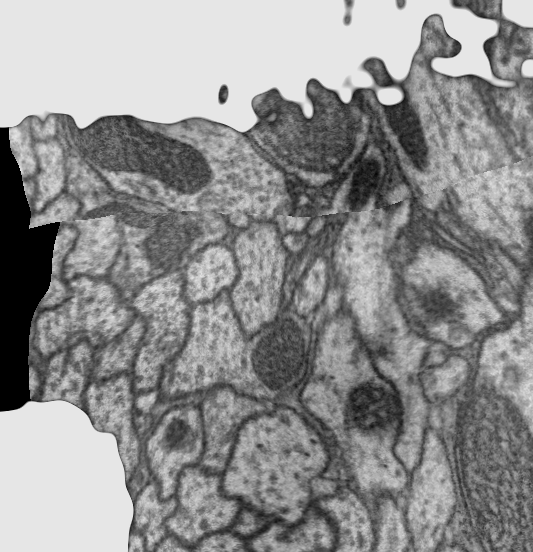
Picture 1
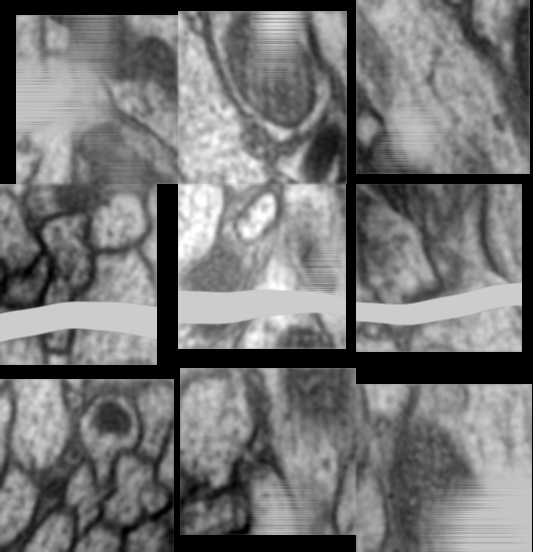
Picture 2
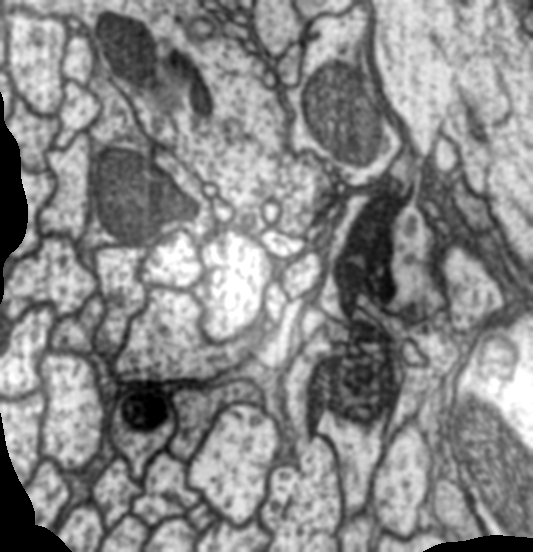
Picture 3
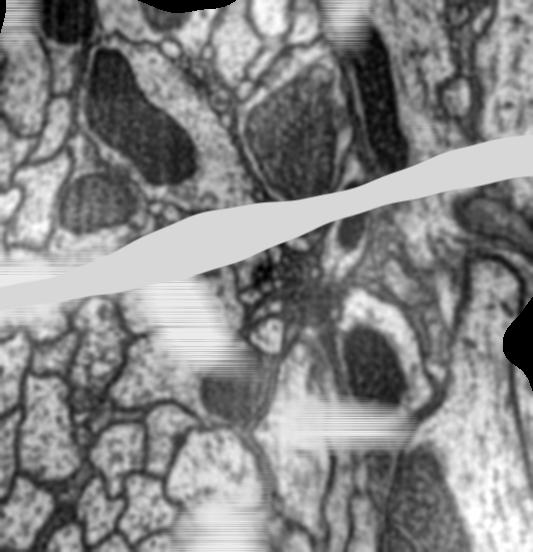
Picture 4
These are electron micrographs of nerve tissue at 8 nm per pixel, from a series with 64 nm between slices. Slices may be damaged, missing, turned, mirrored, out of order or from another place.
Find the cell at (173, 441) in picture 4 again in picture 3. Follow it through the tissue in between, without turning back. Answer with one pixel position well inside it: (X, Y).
(196, 408)

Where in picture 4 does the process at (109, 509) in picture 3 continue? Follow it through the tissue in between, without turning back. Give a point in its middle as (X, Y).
(99, 515)

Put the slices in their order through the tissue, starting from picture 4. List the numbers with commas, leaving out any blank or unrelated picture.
4, 1, 2, 3

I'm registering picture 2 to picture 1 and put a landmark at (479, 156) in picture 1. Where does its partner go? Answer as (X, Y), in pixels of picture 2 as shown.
(454, 75)

